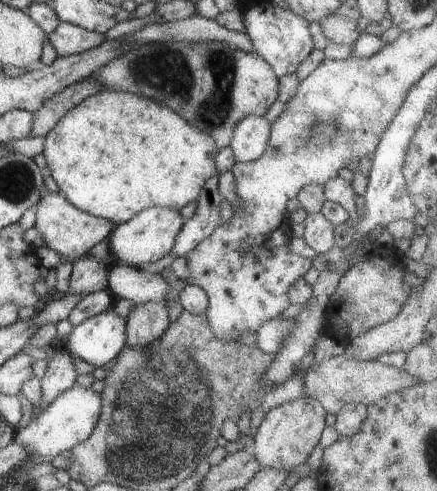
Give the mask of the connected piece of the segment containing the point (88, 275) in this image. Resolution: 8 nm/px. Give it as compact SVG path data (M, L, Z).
M80 256L73 261L69 286L70 292L82 295L108 290L109 270L102 259Z

